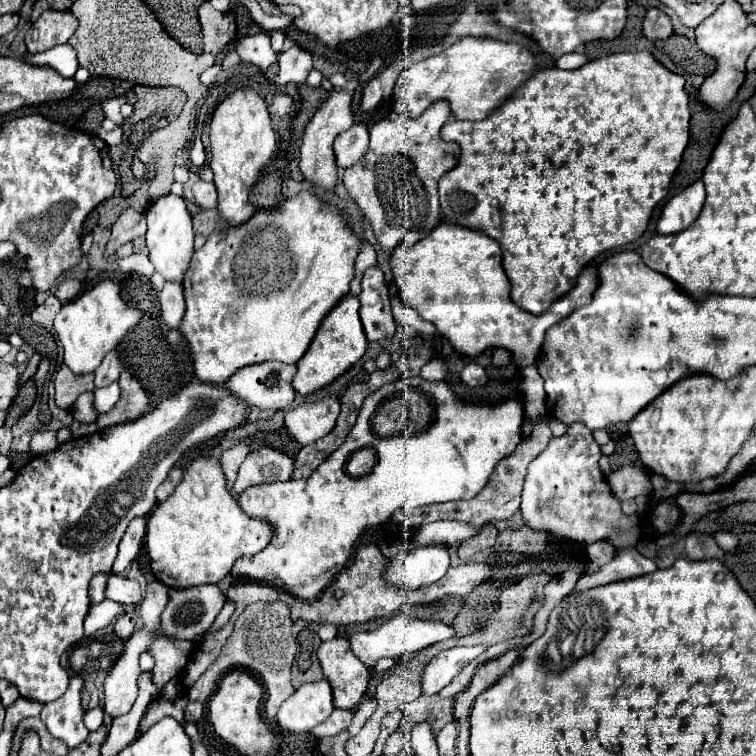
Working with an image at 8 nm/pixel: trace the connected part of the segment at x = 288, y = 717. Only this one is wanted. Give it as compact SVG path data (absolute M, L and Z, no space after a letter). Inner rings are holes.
M326 679L316 683L304 683L298 687L278 709L276 721L290 733L310 733L314 725L320 725L334 711L332 687Z

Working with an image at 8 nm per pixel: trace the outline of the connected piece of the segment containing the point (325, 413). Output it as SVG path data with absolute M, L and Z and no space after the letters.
M326 395L318 401L308 401L286 413L286 427L290 435L300 443L314 443L332 431L340 415L340 399Z

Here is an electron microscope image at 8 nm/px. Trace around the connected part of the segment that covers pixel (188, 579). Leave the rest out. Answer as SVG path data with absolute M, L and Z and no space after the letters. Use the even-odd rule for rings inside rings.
M198 457L184 471L184 479L174 493L150 513L146 551L154 577L172 589L180 589L222 581L238 557L258 553L268 545L270 537L270 525L246 517L236 499L226 491L220 461Z

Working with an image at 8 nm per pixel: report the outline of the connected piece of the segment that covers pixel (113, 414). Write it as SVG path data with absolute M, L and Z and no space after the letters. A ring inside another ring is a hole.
M124 371L124 373L120 375L118 385L120 385L120 389L122 389L120 401L114 405L112 411L98 415L96 425L98 425L100 429L114 427L114 425L120 425L120 423L138 419L138 417L142 417L142 415L148 411L148 407L150 407L146 393L144 393L144 391L138 391L138 381L136 381L128 371Z

